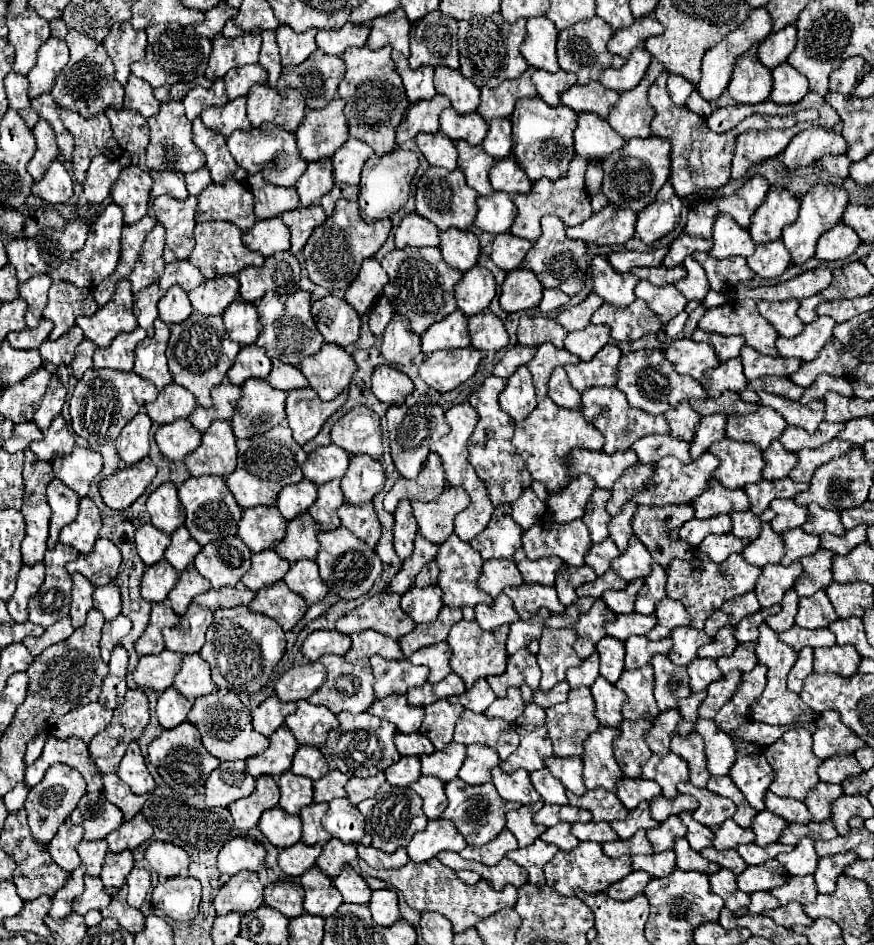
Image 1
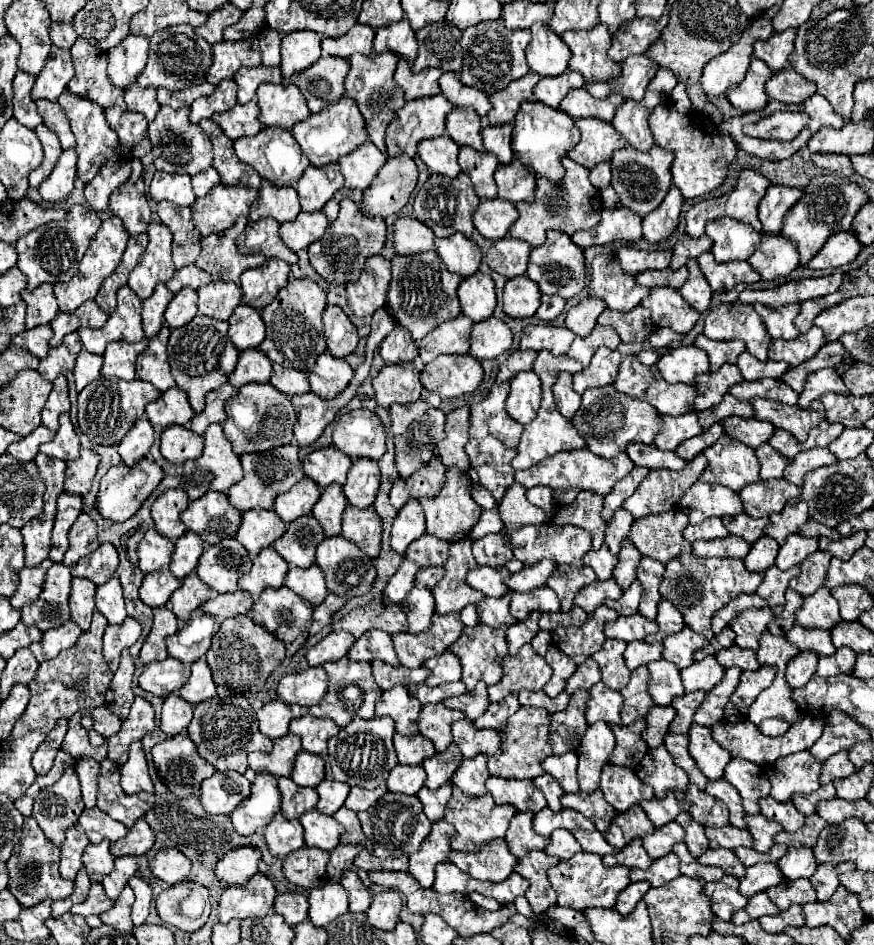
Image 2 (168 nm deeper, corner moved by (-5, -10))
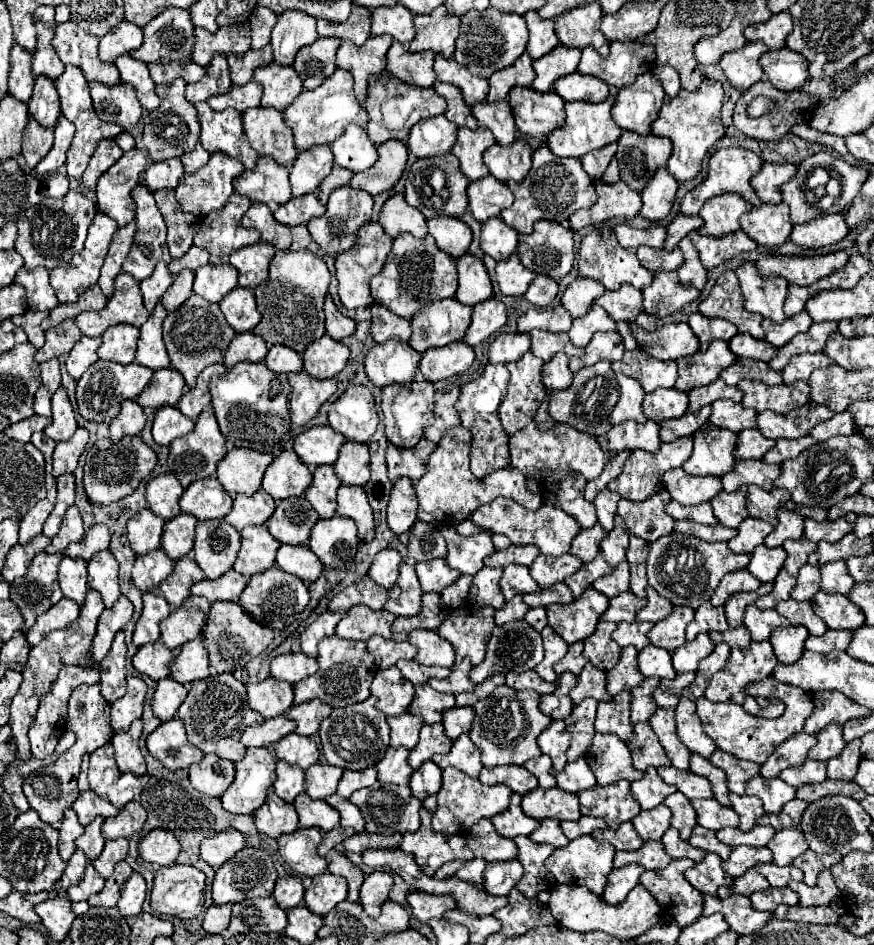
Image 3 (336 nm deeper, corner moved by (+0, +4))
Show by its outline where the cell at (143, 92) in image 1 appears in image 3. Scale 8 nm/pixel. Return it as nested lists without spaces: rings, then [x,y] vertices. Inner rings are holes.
[[[123,54],[113,64],[119,68],[121,82],[127,82],[127,84],[135,86],[137,98],[139,98],[143,108],[147,108],[147,110],[159,108],[161,100],[155,94],[155,84],[153,84],[153,80],[149,76],[149,70],[147,70],[145,62],[137,60],[137,58],[129,56],[129,54]]]

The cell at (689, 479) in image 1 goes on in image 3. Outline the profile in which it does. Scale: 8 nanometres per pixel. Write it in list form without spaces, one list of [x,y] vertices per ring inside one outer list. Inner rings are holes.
[[[681,438],[681,440],[675,440],[675,442],[669,442],[669,444],[661,444],[661,448],[657,452],[645,452],[645,450],[633,450],[629,460],[625,462],[625,468],[621,470],[621,474],[611,480],[607,484],[609,490],[621,494],[621,498],[627,498],[627,500],[635,500],[635,502],[641,502],[641,500],[647,500],[649,496],[657,494],[661,490],[661,480],[663,480],[663,474],[667,470],[673,470],[673,468],[681,468],[683,462],[691,456],[691,450],[693,450],[693,440],[691,438]]]

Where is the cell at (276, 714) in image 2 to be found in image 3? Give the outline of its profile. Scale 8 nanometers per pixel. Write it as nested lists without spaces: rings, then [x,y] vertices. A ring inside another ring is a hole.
[[[265,678],[257,684],[247,684],[247,694],[251,710],[259,712],[263,718],[281,716],[293,704],[293,686],[275,678]]]

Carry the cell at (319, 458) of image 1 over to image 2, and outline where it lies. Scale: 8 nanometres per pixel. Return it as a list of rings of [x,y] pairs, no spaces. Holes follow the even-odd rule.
[[[318,448],[304,458],[302,466],[308,478],[312,478],[320,488],[326,488],[330,484],[342,486],[342,482],[346,482],[352,460],[336,448]]]

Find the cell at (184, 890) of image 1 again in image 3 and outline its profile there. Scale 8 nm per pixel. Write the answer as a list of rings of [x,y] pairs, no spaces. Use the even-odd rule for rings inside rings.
[[[167,866],[155,872],[151,908],[159,914],[195,918],[203,908],[205,874],[195,866]]]

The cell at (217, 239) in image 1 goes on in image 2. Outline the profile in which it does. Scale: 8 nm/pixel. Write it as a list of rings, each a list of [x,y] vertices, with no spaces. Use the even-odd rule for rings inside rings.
[[[240,218],[234,228],[222,234],[210,234],[202,238],[202,252],[194,262],[200,270],[208,272],[212,280],[238,282],[244,270],[258,268],[266,262],[264,254],[244,254],[238,248],[238,236],[244,232],[248,220]]]

